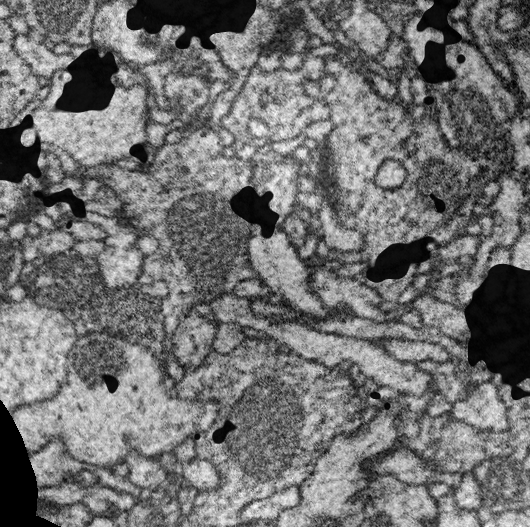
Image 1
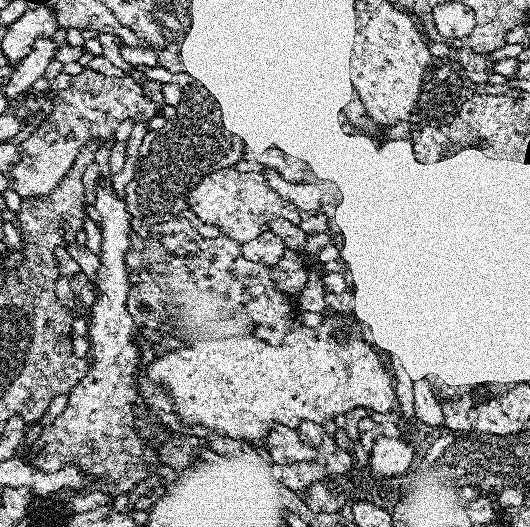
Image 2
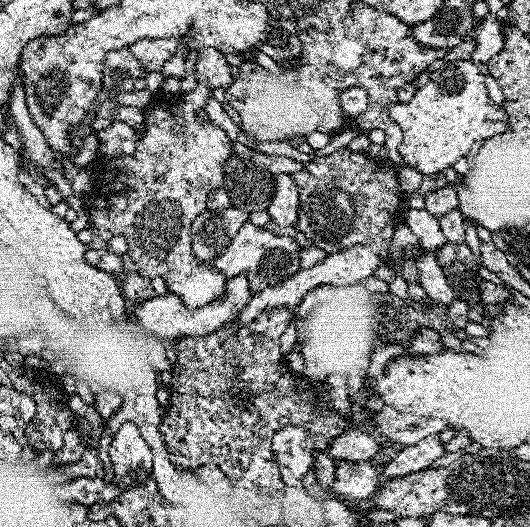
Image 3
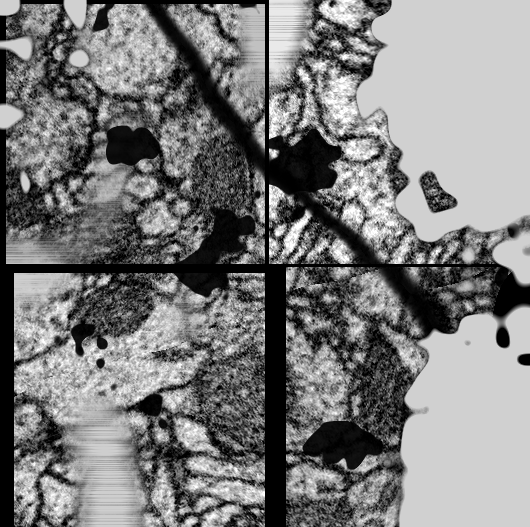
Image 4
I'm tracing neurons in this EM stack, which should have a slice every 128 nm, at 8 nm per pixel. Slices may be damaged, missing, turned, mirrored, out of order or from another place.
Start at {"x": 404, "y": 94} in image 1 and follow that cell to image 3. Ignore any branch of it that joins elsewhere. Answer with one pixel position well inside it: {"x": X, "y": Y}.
{"x": 119, "y": 141}

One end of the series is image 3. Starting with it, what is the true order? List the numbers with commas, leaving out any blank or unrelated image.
3, 1, 4, 2

